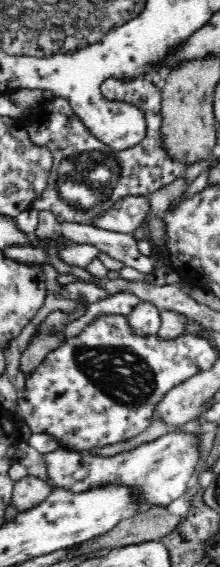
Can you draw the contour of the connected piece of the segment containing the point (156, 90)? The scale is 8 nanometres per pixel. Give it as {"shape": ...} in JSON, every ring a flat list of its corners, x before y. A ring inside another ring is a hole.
{"shape":[[147,78,131,82,107,79,102,84,102,92,109,99,127,101,145,111,147,134,137,146,117,153,109,151,107,146,86,131,69,102,57,96,41,103,24,120,31,140,37,145,49,147,54,157,49,184,32,202,32,206,37,210,51,211,56,221,90,224,94,216,111,208,115,198,150,195,154,190,172,183,187,172,187,163,174,162,167,147,163,145,160,84,153,86],[92,152,99,152,101,156,94,158,90,155],[112,178,116,178,117,183,105,198,95,196,87,184,94,180,105,183]]}

